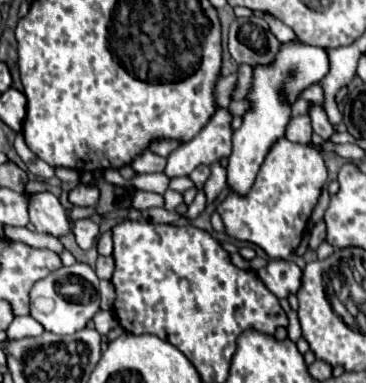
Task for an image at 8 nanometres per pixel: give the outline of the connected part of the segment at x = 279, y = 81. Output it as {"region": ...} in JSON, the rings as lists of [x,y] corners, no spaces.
{"region":[[[291,40],[279,46],[279,52],[271,64],[253,66],[253,82],[245,100],[249,108],[243,114],[241,126],[233,132],[233,152],[227,164],[227,184],[239,194],[247,194],[255,182],[259,166],[263,164],[269,148],[285,136],[291,120],[291,104],[311,84],[319,84],[329,72],[329,56],[325,48],[309,46],[301,40]]]}

